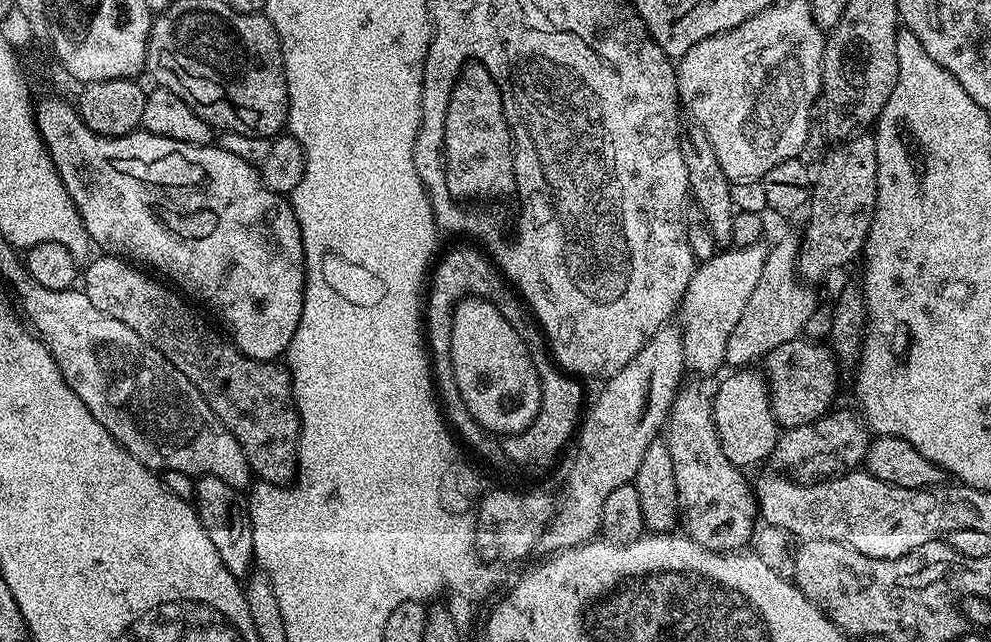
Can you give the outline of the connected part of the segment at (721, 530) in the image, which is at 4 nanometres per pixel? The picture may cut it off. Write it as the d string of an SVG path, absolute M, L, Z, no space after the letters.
M681 387L677 392L672 411L666 421L666 443L670 459L674 462L674 482L678 486L679 511L682 513L682 528L688 539L710 552L740 550L752 536L752 519L758 516L756 494L745 473L736 468L726 454L722 454L722 442L718 438L716 423L712 417L712 402L709 393L700 388Z

